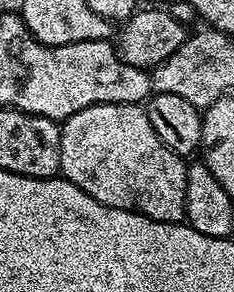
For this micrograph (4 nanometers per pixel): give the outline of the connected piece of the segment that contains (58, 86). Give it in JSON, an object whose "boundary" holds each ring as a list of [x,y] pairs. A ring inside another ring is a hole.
{"boundary":[[[35,39],[23,51],[31,63],[31,79],[23,87],[23,111],[62,121],[81,109],[102,103],[142,104],[152,94],[151,76],[144,68],[125,63],[111,39],[77,41],[47,47]]]}

